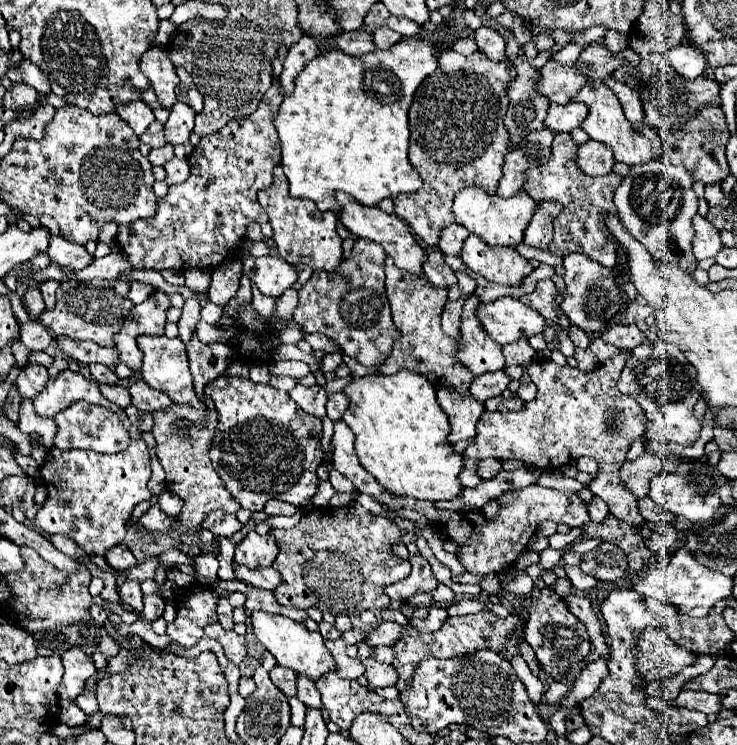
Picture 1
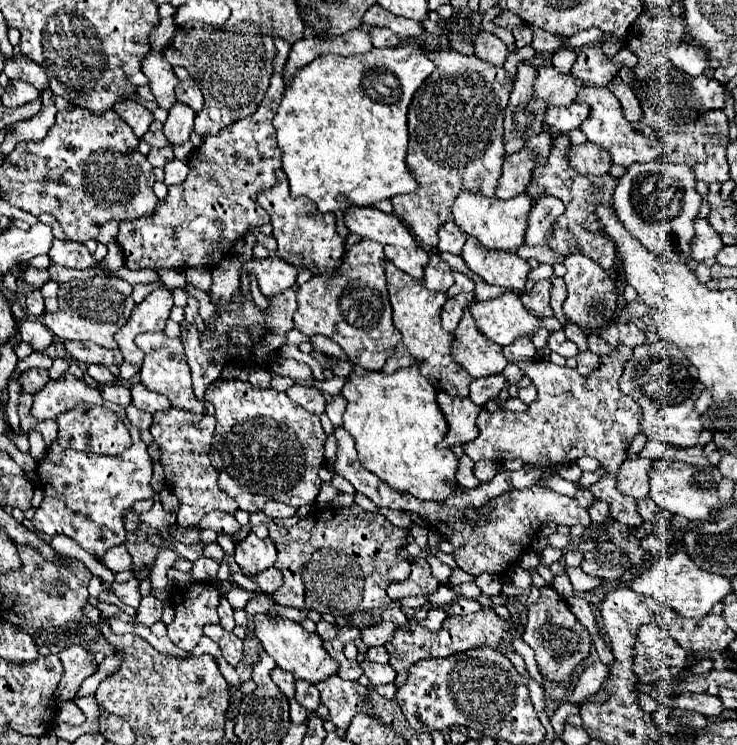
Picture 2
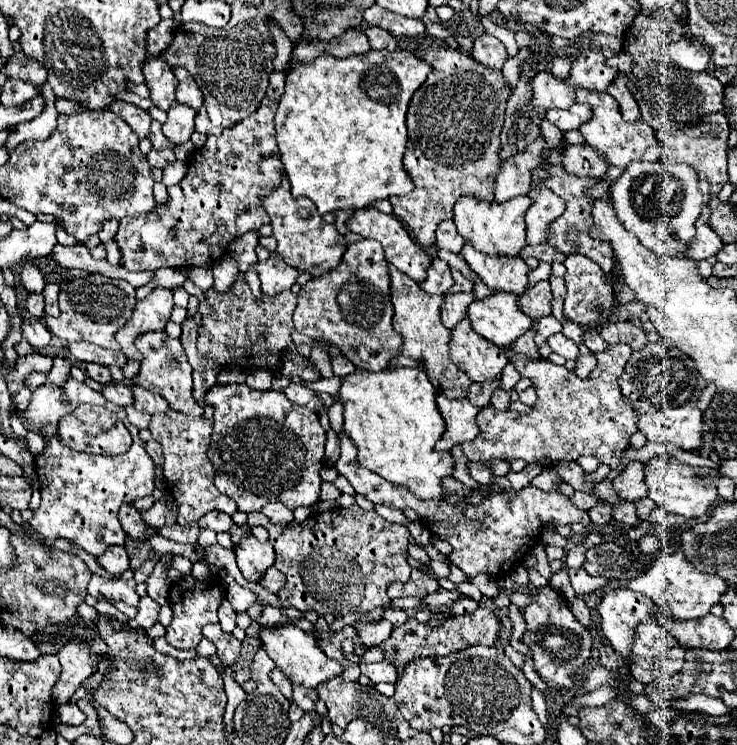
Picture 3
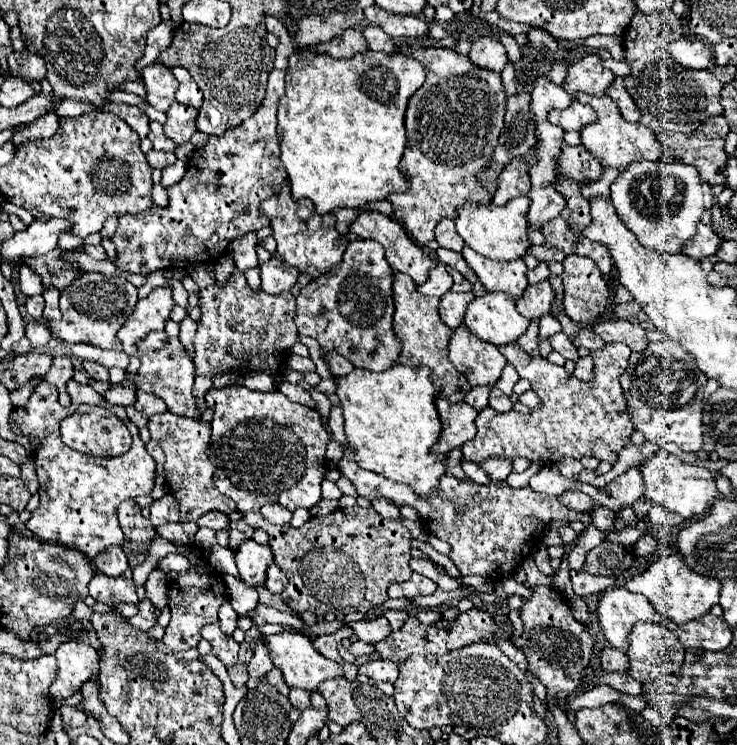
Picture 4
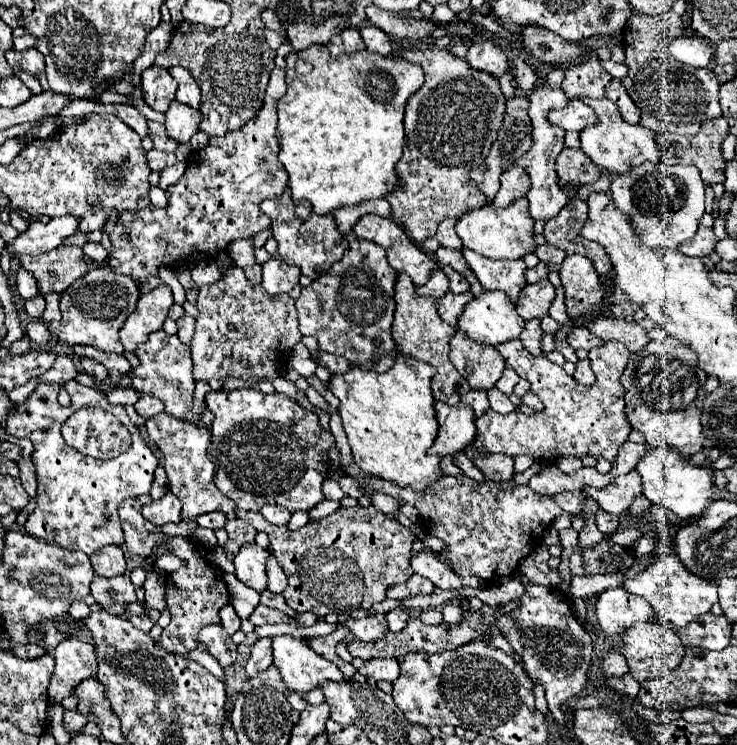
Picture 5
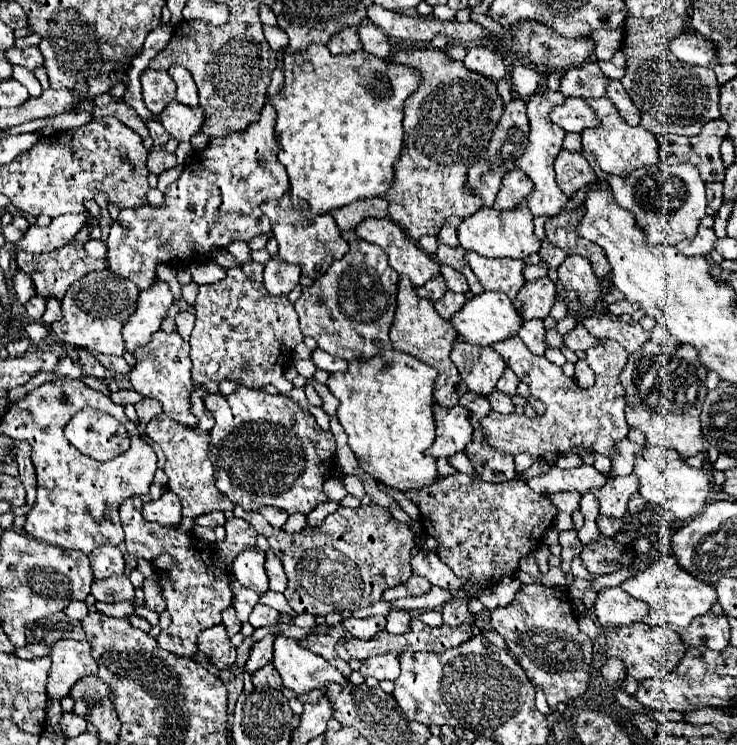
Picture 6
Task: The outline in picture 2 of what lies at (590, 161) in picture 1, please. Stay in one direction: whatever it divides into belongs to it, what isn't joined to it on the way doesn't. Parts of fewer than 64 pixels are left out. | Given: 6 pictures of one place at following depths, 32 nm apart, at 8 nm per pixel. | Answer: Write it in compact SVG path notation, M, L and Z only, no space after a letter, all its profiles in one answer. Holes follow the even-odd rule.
M592 142L574 146L570 152L570 162L580 174L586 174L586 176L608 174L610 166L612 166L610 154L602 146L592 144Z

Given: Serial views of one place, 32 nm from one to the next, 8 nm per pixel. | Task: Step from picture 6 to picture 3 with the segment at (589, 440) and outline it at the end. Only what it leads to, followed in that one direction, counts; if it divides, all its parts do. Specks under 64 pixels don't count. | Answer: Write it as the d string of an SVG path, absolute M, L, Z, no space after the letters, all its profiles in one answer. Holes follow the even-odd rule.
M616 344L606 352L596 354L598 368L586 380L578 378L574 370L552 364L544 358L524 360L522 356L516 358L514 352L508 352L508 356L512 360L522 360L518 362L518 370L522 376L532 380L532 386L538 392L538 402L528 414L482 408L476 418L476 424L480 428L478 438L462 444L466 458L470 462L522 458L528 464L536 462L540 466L554 466L560 460L576 460L586 454L616 470L622 462L622 452L630 446L630 436L638 432L636 408L620 392L618 386L618 378L624 372L628 358L632 356L632 348L628 348L626 344Z

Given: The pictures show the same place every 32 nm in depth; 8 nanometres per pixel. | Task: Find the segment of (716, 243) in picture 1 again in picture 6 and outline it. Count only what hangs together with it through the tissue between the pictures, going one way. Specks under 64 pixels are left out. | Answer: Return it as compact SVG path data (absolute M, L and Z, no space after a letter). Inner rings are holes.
M700 226L698 234L692 240L684 240L676 248L686 256L706 256L714 250L714 242L716 242L714 230L706 228L706 226Z

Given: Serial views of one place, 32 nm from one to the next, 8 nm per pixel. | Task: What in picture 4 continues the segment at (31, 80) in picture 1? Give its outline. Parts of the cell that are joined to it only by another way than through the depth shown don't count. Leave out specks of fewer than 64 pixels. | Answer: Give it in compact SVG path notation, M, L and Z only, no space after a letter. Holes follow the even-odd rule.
M12 52L8 56L8 74L14 78L22 80L32 80L32 82L42 82L46 78L46 68L44 60L40 56L32 56L30 52Z

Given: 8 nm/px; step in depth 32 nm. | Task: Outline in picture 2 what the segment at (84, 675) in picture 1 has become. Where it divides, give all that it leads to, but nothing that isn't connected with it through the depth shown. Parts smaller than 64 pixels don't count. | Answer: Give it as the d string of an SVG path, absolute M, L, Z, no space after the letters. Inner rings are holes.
M70 646L60 652L60 660L64 666L64 676L60 680L60 686L56 688L56 698L60 702L74 700L76 692L80 690L80 684L96 672L94 656L88 654L82 646Z

